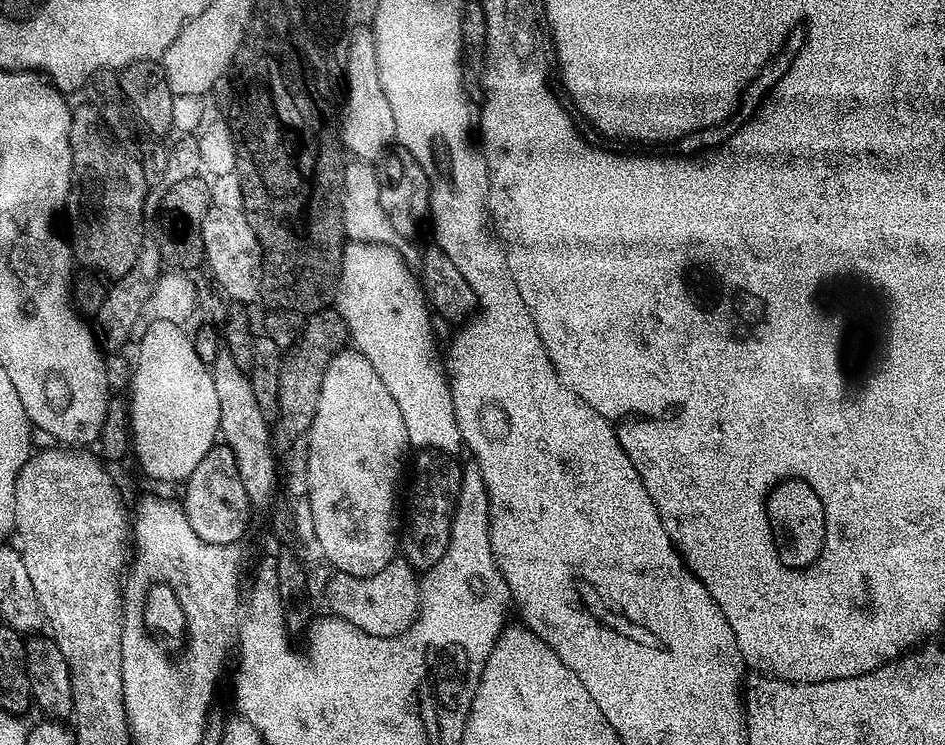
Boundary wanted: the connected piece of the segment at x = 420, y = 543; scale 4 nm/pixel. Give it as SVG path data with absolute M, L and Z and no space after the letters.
M433 448L402 450L401 468L398 469L397 489L402 490L402 527L398 532L398 548L403 559L417 570L427 570L446 554L454 510L458 502L458 490L462 486L462 468L455 464L453 457Z

